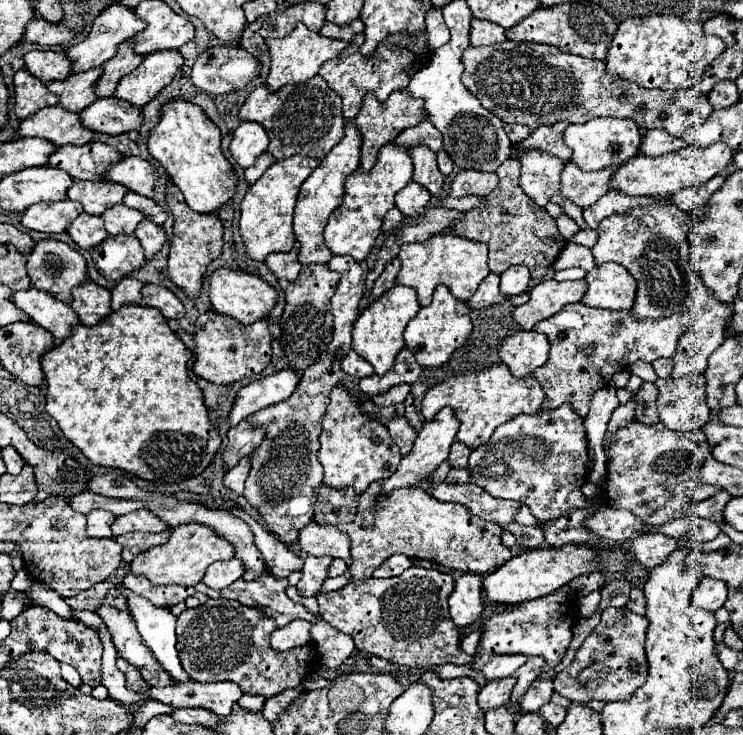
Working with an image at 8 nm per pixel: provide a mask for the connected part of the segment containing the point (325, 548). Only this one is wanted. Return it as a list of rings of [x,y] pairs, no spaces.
[[[310,523],[308,527],[304,527],[300,531],[300,547],[304,553],[314,555],[314,557],[340,557],[346,561],[346,565],[352,563],[352,555],[350,555],[350,539],[348,533],[332,527],[332,525],[324,525],[320,527],[318,523]]]

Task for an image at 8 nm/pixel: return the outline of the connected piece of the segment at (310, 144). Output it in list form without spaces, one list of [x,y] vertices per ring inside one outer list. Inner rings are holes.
[[[316,75],[308,81],[288,83],[280,91],[270,91],[266,85],[258,85],[244,105],[240,107],[242,121],[258,121],[264,125],[270,145],[268,153],[282,161],[290,155],[308,155],[322,159],[344,135],[344,117],[342,117],[342,99],[328,87],[328,83]]]

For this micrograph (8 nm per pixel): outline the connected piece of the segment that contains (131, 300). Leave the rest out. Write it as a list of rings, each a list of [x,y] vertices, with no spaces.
[[[126,277],[124,281],[120,281],[114,289],[112,289],[112,309],[118,311],[120,307],[124,305],[142,305],[142,291],[144,283],[132,279],[132,277]]]

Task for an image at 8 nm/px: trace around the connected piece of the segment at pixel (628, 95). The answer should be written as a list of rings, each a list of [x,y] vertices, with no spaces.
[[[504,41],[464,51],[464,87],[504,123],[524,123],[530,129],[556,121],[586,123],[594,117],[630,117],[640,129],[662,127],[682,137],[688,127],[704,123],[712,105],[694,89],[640,89],[636,83],[606,73],[600,59],[570,55],[552,45]]]

